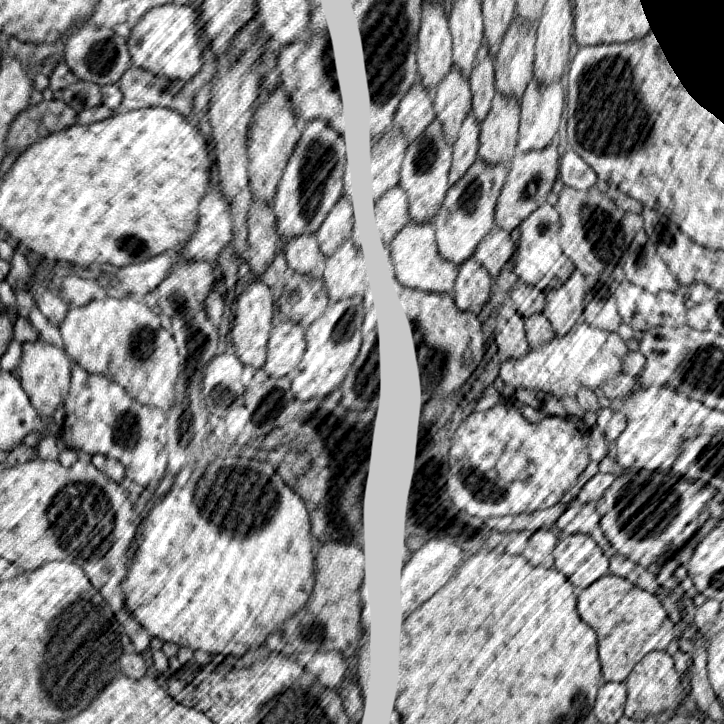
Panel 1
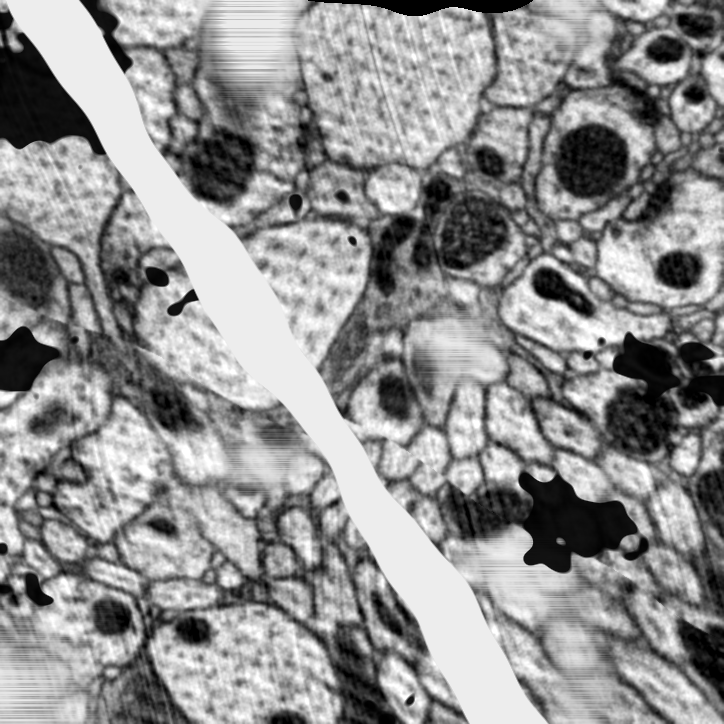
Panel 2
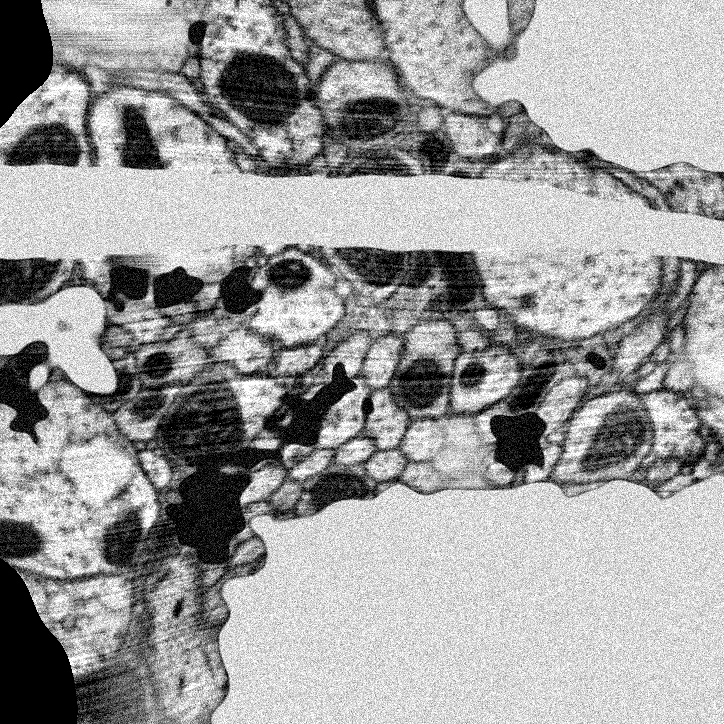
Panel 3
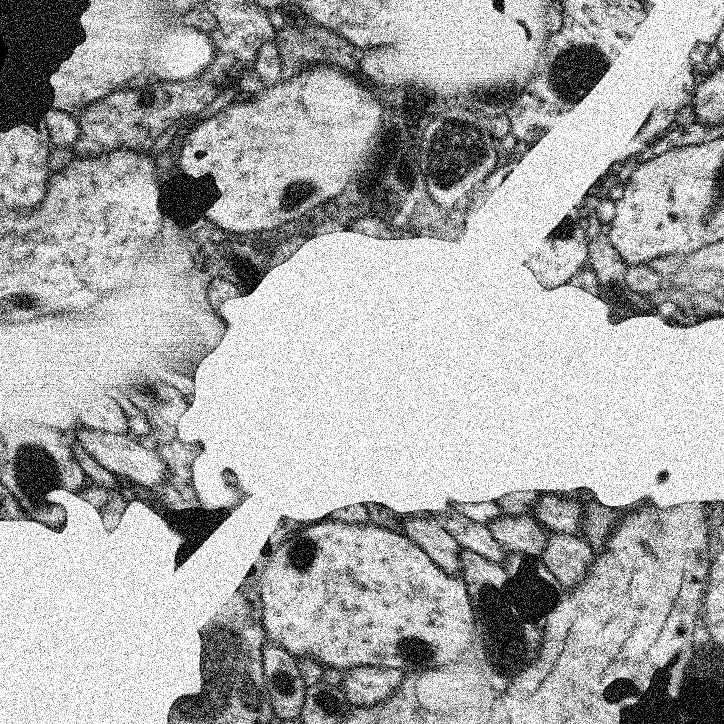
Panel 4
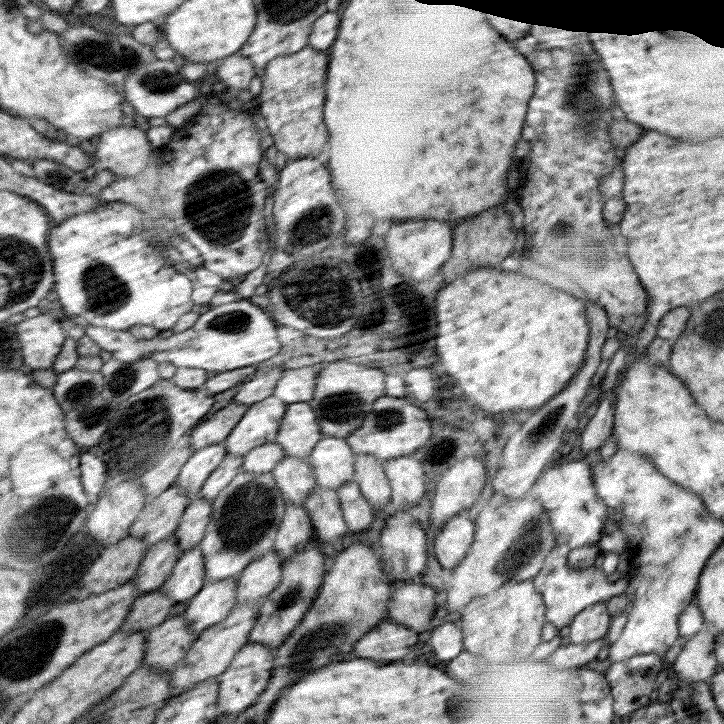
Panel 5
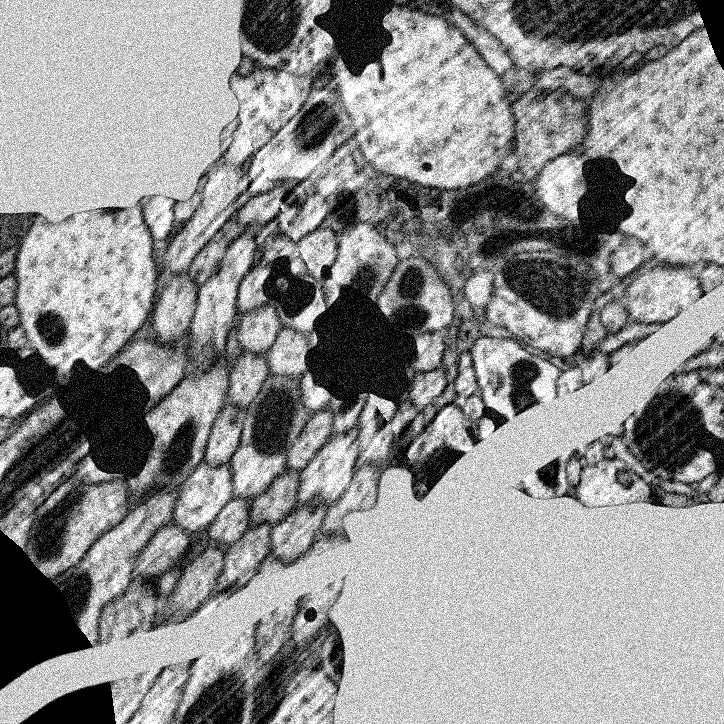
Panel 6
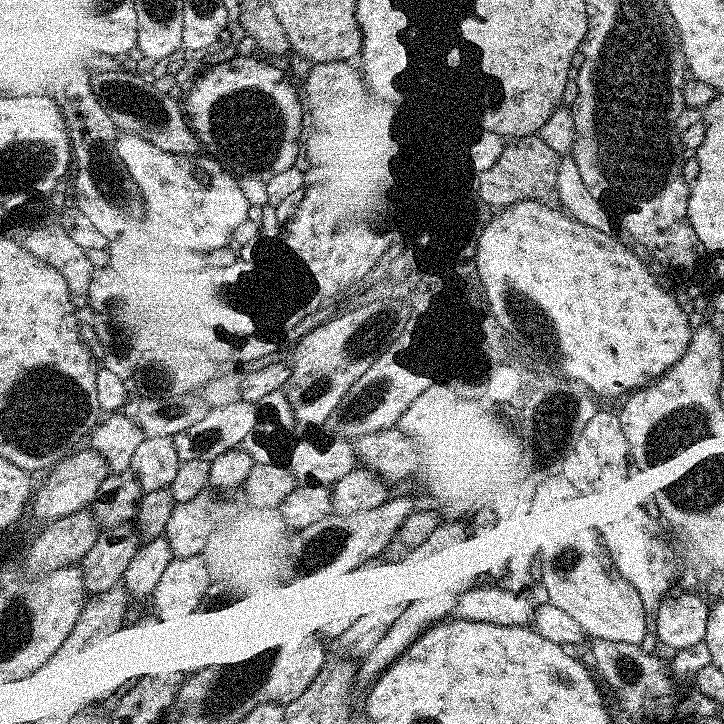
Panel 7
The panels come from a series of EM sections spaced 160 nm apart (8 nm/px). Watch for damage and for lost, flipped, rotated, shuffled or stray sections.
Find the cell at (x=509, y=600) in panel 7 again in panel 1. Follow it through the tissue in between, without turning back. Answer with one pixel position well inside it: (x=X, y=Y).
(x=214, y=230)

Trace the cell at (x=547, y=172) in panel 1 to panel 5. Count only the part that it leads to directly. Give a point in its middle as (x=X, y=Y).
(x=223, y=422)

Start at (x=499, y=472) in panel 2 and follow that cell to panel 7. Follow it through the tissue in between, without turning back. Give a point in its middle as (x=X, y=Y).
(x=230, y=469)

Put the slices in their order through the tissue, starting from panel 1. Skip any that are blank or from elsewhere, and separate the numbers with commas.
1, 7, 6, 2, 5, 3, 4

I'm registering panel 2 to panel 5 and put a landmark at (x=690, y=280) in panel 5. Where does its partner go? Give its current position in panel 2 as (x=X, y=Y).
(x=46, y=210)

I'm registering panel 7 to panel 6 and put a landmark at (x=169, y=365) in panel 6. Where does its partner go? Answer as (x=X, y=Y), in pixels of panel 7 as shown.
(x=355, y=623)

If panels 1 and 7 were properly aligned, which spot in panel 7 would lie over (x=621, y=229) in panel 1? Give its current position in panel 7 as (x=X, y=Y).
(x=104, y=326)

